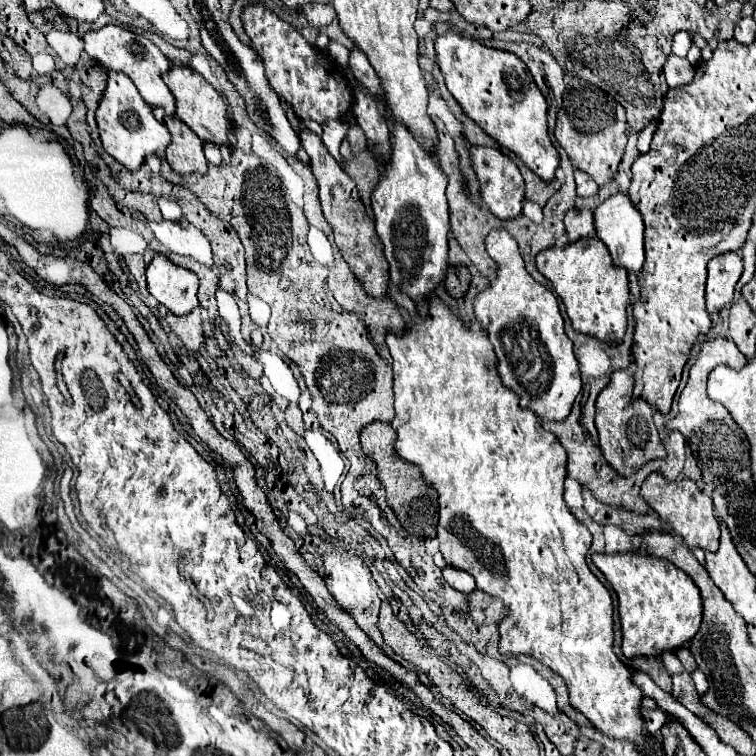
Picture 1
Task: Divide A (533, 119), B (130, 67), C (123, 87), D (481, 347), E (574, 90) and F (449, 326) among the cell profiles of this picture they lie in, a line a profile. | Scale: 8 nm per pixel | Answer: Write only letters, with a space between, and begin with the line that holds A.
A
B
C
D F
E

